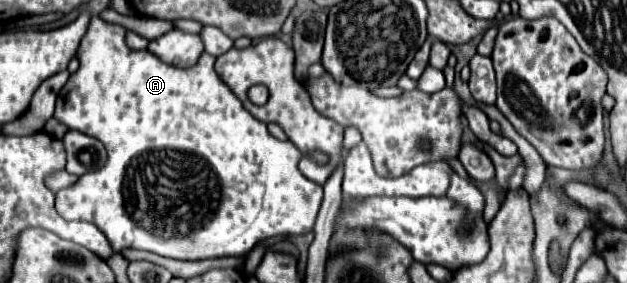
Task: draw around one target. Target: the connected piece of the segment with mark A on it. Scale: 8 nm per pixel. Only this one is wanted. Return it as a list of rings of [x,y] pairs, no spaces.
[[[92,17],[88,23],[88,29],[86,29],[86,35],[80,41],[78,55],[76,55],[80,61],[80,69],[70,77],[70,81],[64,85],[64,89],[58,95],[54,117],[60,123],[64,123],[68,129],[76,129],[90,137],[100,139],[108,151],[108,161],[102,169],[90,171],[90,173],[78,177],[78,181],[74,185],[60,189],[56,193],[56,211],[64,219],[78,219],[78,221],[94,223],[102,233],[106,233],[106,239],[110,241],[114,253],[120,253],[122,249],[132,247],[132,249],[152,251],[156,255],[170,257],[170,259],[184,259],[184,261],[216,259],[216,257],[244,257],[256,243],[260,243],[264,239],[278,237],[278,235],[294,237],[294,235],[304,235],[304,233],[312,231],[320,203],[322,203],[322,187],[318,183],[312,183],[298,171],[298,161],[302,159],[302,153],[294,147],[294,143],[278,141],[276,137],[270,137],[266,123],[254,119],[242,107],[242,101],[222,83],[222,79],[218,79],[218,75],[214,71],[216,57],[202,53],[202,57],[198,59],[196,65],[180,69],[180,67],[172,67],[172,65],[158,61],[158,57],[148,51],[130,49],[124,43],[124,35],[126,35],[126,29],[122,25],[110,25],[110,23],[102,21],[100,17]]]

